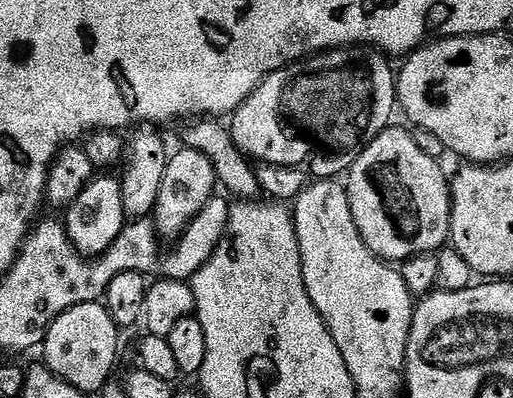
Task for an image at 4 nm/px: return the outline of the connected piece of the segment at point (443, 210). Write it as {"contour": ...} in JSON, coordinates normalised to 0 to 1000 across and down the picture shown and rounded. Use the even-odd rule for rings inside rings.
{"contour":[[[776,314],[756,319],[725,359],[710,367],[696,405],[674,432],[673,467],[688,555],[696,555],[696,575],[729,641],[749,656],[791,656],[811,641],[854,633],[873,608],[879,588],[879,465],[860,410],[813,364],[799,327],[784,329]]]}

